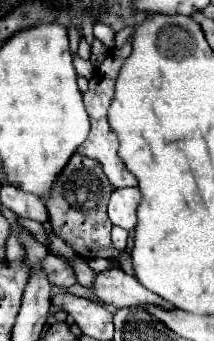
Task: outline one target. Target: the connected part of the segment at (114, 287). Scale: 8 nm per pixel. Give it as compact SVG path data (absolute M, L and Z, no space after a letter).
M119 268L95 272L91 292L97 296L99 302L109 304L113 308L125 308L135 304L155 304L161 308L173 308L173 304L165 302L163 298L147 290L145 286L139 284L135 276L129 276Z

